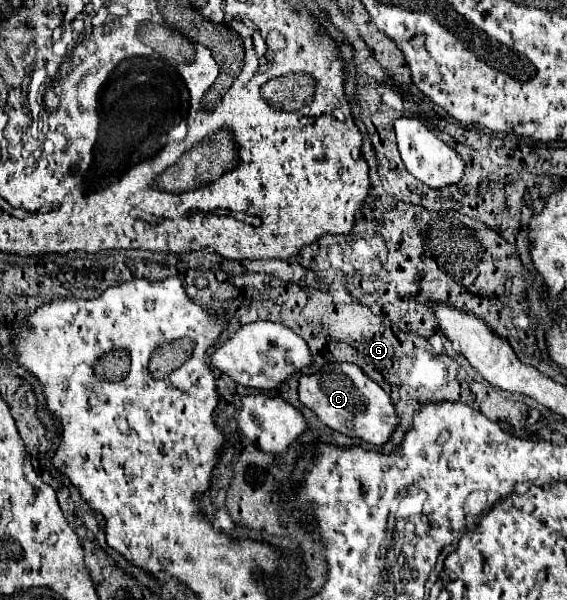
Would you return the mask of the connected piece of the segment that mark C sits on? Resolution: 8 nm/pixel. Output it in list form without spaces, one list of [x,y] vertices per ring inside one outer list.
[[[328,362],[320,368],[320,372],[302,374],[298,378],[298,398],[308,410],[316,412],[320,422],[330,426],[332,430],[342,432],[350,438],[362,438],[372,446],[382,446],[384,442],[388,442],[396,426],[396,412],[390,396],[356,364]]]

